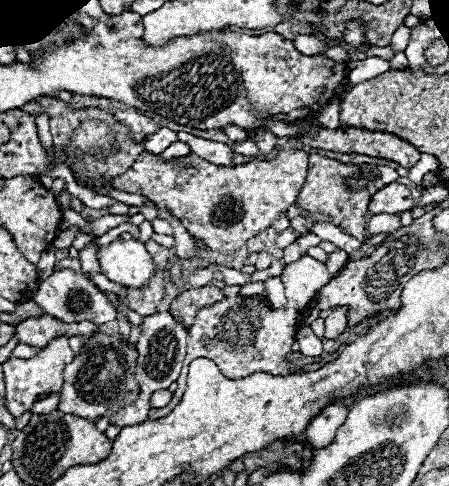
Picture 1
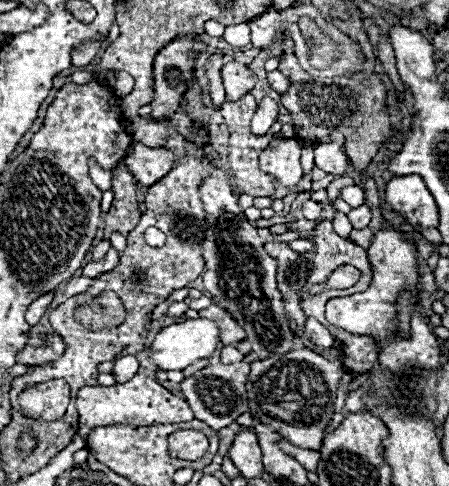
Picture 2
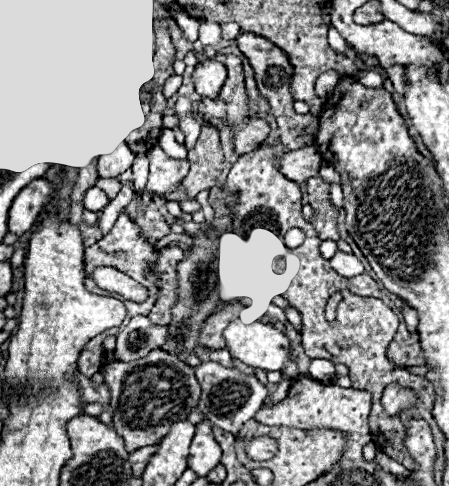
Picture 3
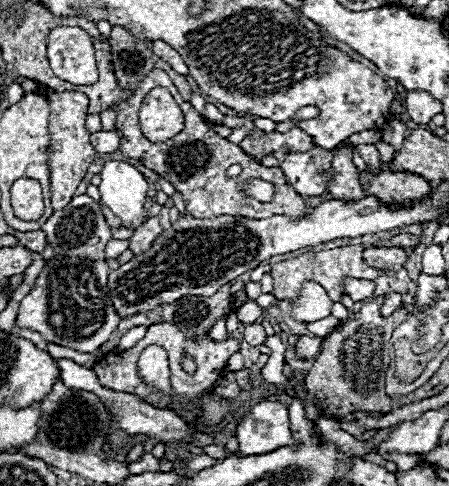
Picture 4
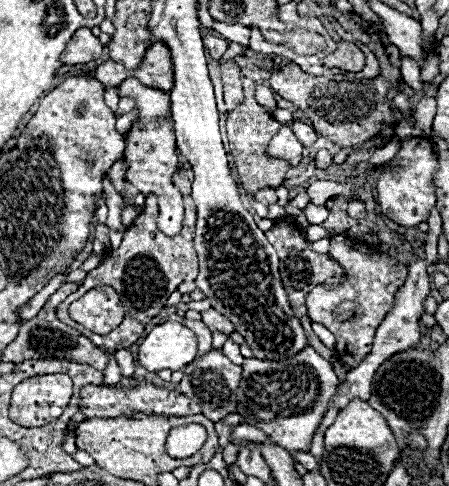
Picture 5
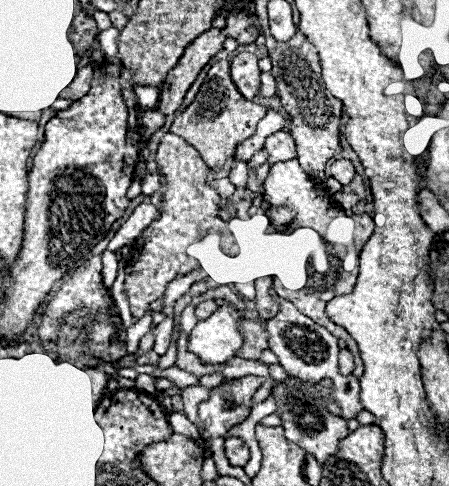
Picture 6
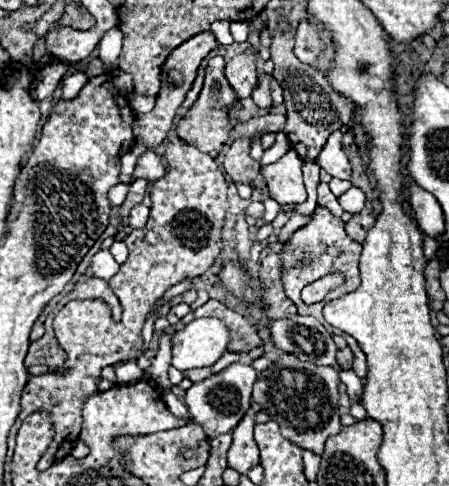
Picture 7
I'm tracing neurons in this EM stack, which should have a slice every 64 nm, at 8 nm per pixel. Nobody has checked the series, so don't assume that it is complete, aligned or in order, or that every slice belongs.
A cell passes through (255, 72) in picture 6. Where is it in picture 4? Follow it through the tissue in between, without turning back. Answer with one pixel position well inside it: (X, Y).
(389, 260)

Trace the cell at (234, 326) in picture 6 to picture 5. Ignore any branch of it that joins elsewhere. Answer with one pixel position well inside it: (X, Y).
(170, 347)

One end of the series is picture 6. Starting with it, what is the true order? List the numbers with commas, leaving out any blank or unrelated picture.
6, 1, 7, 3, 2, 4, 5

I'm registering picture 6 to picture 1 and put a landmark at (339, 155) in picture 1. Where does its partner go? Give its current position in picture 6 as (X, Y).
(183, 104)

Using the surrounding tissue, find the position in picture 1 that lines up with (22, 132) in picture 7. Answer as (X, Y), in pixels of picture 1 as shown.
(256, 14)

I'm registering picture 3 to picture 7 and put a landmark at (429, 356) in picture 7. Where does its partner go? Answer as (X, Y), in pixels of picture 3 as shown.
(19, 356)

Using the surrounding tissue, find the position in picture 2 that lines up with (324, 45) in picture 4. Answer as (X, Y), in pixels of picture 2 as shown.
(24, 149)

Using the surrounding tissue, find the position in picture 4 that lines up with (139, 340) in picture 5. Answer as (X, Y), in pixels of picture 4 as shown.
(130, 155)

